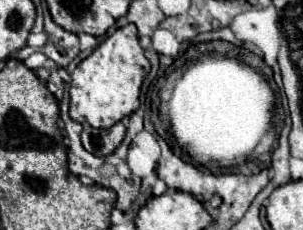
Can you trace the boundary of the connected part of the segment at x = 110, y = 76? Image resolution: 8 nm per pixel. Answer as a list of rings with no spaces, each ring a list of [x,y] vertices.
[[[129,23],[117,29],[71,73],[71,89],[69,89],[71,119],[77,123],[87,123],[95,129],[113,127],[123,117],[139,109],[139,91],[147,73],[149,73],[149,61],[139,45],[137,27]]]

